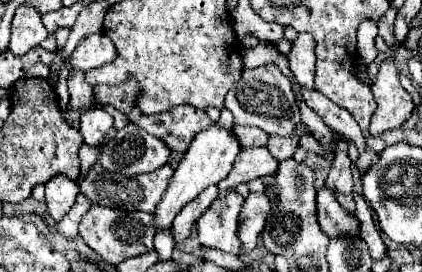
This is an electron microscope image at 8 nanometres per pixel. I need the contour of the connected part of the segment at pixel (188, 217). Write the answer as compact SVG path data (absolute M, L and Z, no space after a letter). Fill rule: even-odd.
M209 186L207 190L203 190L197 198L193 198L173 220L173 234L175 234L175 242L183 242L189 236L189 230L193 226L193 222L211 206L211 202L219 196L219 188L217 186Z

